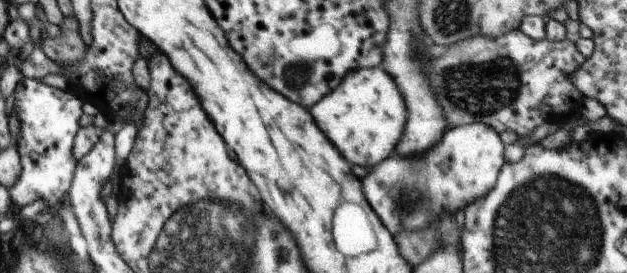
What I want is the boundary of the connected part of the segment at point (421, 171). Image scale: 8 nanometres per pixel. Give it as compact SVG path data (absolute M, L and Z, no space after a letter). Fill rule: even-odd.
M484 123L458 126L446 132L442 144L416 158L392 156L378 164L362 178L362 190L388 232L396 236L400 230L420 230L430 226L443 213L454 215L468 204L486 196L496 184L504 164L504 143L500 135ZM432 182L432 184L424 184ZM396 206L396 218L394 218Z

